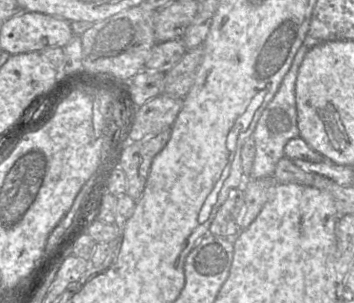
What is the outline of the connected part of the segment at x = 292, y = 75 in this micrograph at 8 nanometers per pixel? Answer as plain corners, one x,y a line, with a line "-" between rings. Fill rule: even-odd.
303,43
298,49
292,61
289,71
284,76
277,92
261,113
252,137
255,142
255,157
248,179
272,177
278,161
285,157
284,147
286,143
299,136
297,125
297,109
295,100
295,84
298,70
309,47

